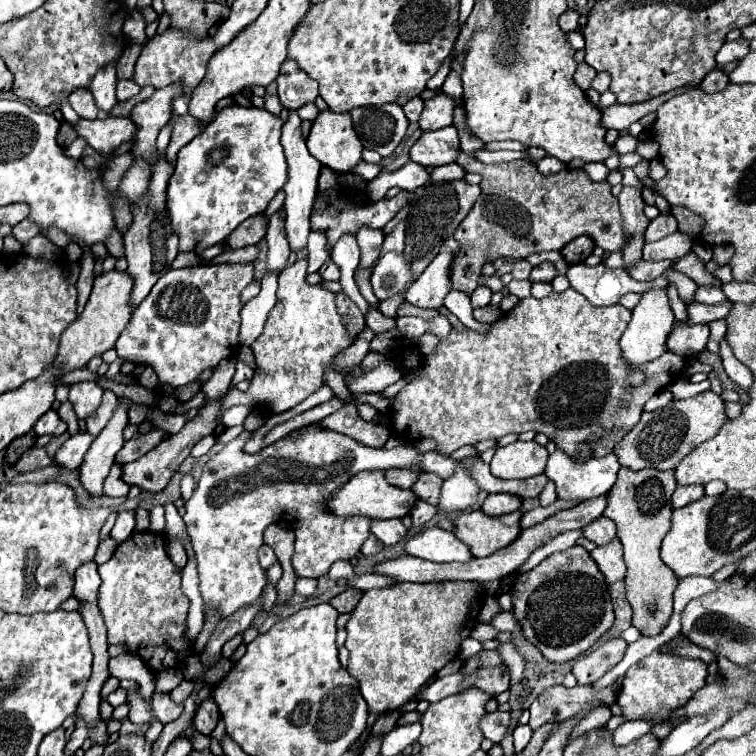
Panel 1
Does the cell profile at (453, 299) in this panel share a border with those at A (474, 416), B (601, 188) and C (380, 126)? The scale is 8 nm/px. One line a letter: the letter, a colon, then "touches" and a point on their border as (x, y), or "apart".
A: touches (478, 331)
B: touches (461, 291)
C: apart

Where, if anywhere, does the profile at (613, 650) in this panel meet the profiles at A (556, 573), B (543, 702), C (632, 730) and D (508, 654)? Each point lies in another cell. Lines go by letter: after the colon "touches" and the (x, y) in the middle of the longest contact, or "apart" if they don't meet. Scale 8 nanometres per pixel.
A: touches (587, 651)
B: touches (585, 685)
C: apart
D: apart

